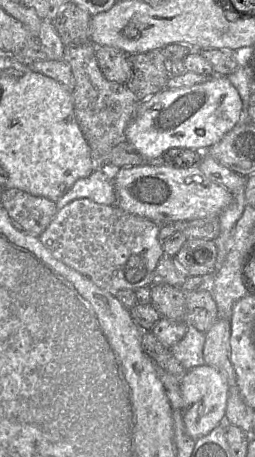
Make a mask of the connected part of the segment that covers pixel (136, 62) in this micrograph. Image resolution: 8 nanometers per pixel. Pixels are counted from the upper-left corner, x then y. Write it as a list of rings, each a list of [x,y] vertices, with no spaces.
[[[160,50],[129,55],[131,77],[127,88],[138,101],[143,101],[167,88],[171,78],[166,67],[165,58]]]

